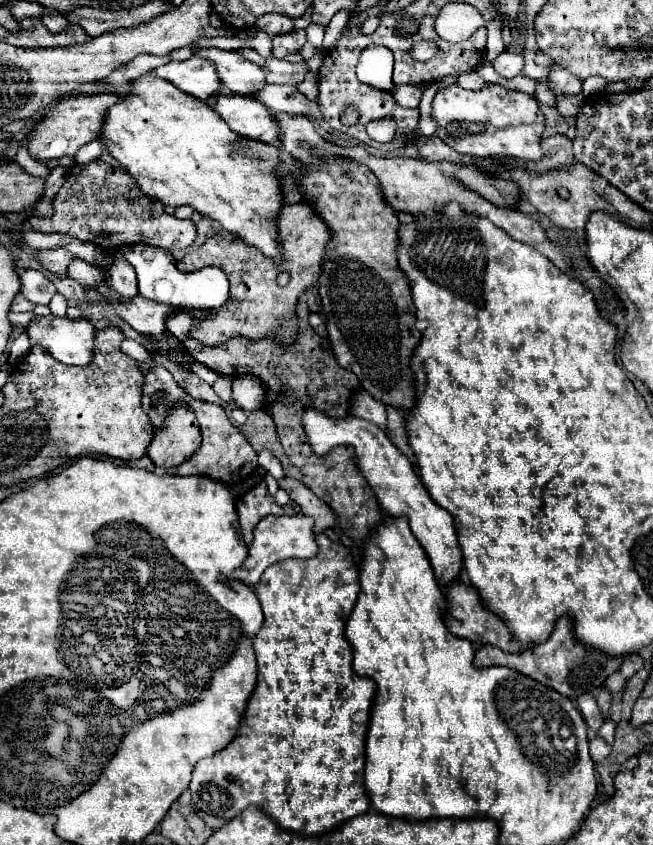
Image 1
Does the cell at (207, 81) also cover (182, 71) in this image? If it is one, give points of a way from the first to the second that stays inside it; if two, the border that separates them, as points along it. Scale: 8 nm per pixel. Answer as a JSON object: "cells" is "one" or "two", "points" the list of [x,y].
{"cells":"one","points":[[195,76]]}

